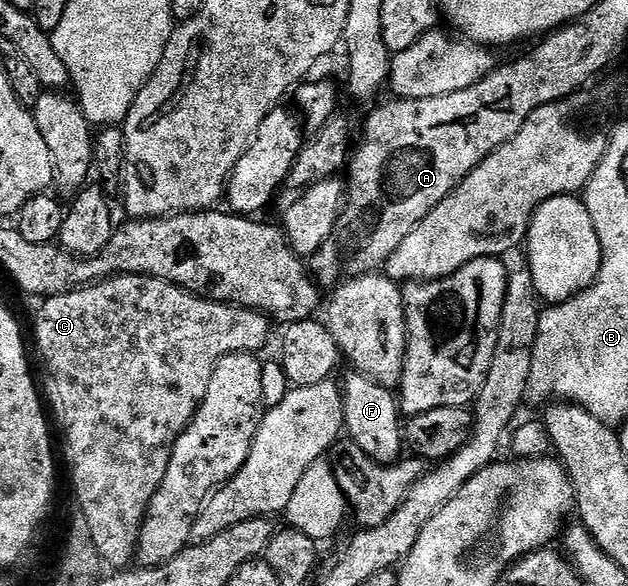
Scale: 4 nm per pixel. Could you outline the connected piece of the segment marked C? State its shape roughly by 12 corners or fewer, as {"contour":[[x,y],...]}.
{"contour":[[150,275],[33,331],[76,506],[134,562],[173,442],[269,316]]}

